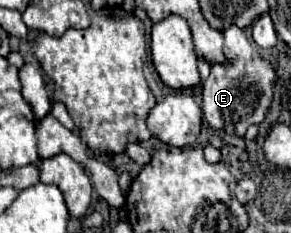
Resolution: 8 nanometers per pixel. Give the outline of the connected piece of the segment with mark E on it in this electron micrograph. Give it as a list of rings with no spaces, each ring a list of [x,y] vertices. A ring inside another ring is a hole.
[[[231,25],[223,31],[225,45],[223,51],[231,59],[229,65],[213,65],[207,81],[203,83],[203,117],[215,131],[225,131],[231,135],[243,137],[249,125],[259,125],[269,111],[273,99],[273,79],[275,71],[269,61],[265,61],[251,41],[245,37],[245,31]]]

